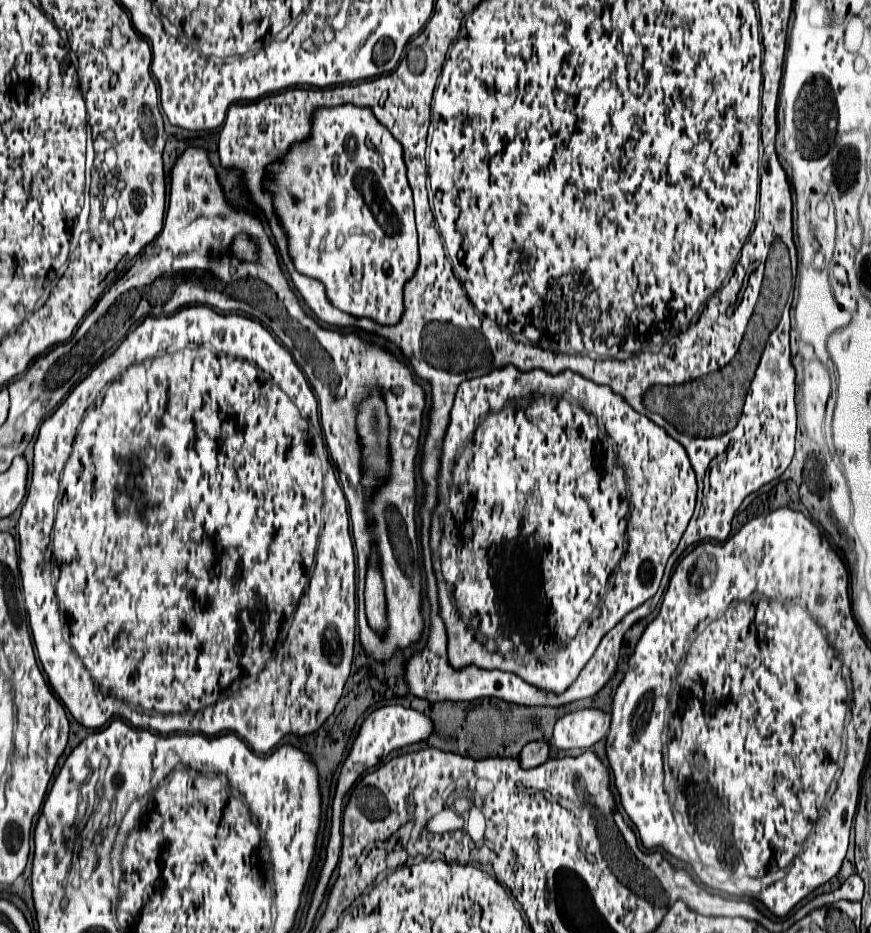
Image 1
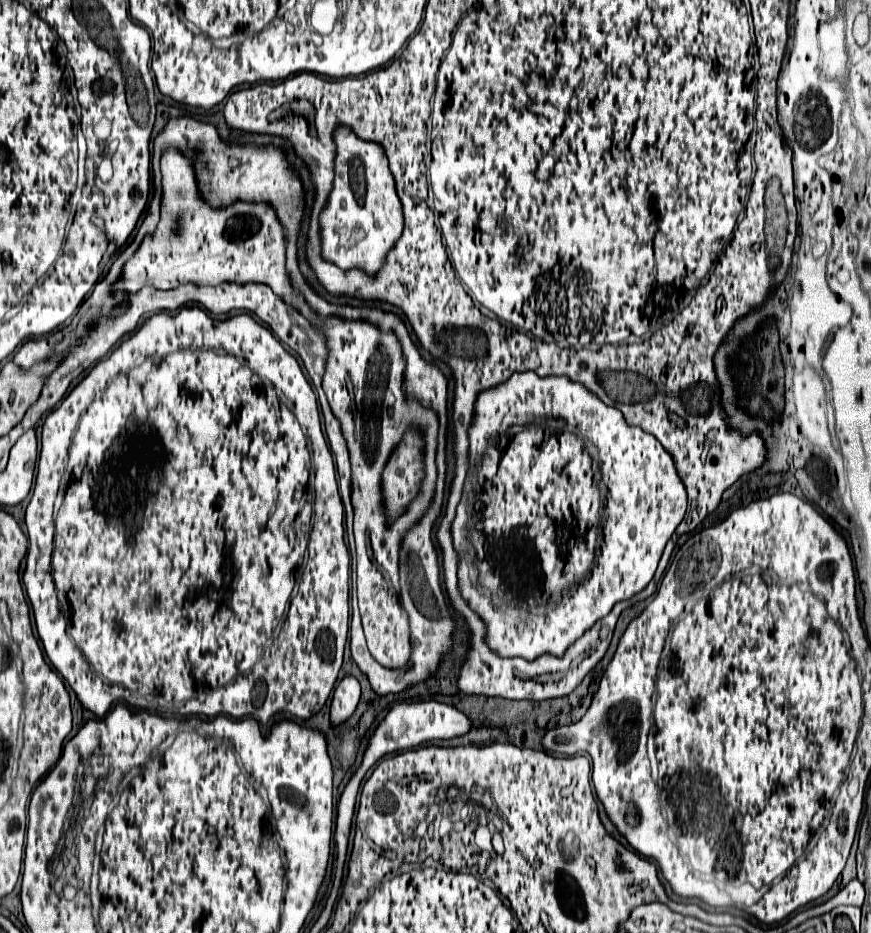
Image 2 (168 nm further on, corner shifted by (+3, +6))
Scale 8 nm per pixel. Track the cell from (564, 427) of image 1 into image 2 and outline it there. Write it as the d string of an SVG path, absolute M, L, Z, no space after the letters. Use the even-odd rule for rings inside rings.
M523 371L523 373L511 375L511 379L507 379L507 383L499 383L499 387L481 391L479 399L475 399L475 415L471 419L471 427L467 429L467 435L469 435L467 461L469 461L469 467L471 467L471 463L476 463L477 473L466 477L462 498L456 510L457 515L451 527L453 545L460 557L458 579L461 597L483 619L485 629L487 629L485 643L491 651L495 651L495 655L499 655L499 657L523 657L527 661L535 661L539 655L545 655L545 653L559 657L567 651L567 647L571 647L571 643L575 643L575 639L579 639L579 635L589 631L599 619L607 617L615 603L631 599L633 595L637 595L639 591L643 591L649 585L649 581L655 575L657 563L663 555L667 541L671 539L671 535L675 533L675 529L679 527L679 523L683 521L683 515L687 511L687 489L683 487L683 481L679 479L679 471L677 471L671 455L667 455L663 445L651 433L643 431L641 427L629 425L619 409L605 405L601 399L597 399L595 393L591 393L581 383L575 383L563 375L541 379L533 371ZM551 419L557 419L557 421L551 421ZM559 419L563 419L567 423L563 423ZM533 421L541 421L541 423L533 423ZM513 425L515 427L521 425L523 429L513 433L513 429L515 429ZM583 435L599 447L599 471L593 465L593 459L583 449ZM493 439L495 439L495 443L487 445ZM481 453L483 453L483 459L481 459ZM476 479L483 481L483 505L481 505L481 513L475 517L475 523L471 525L466 537L466 529L469 527L474 511L473 504L477 493L475 489ZM475 569L477 569L477 573L475 573ZM475 577L477 577L477 585L483 587L483 591L487 591L487 595L481 595L479 587L475 587Z

